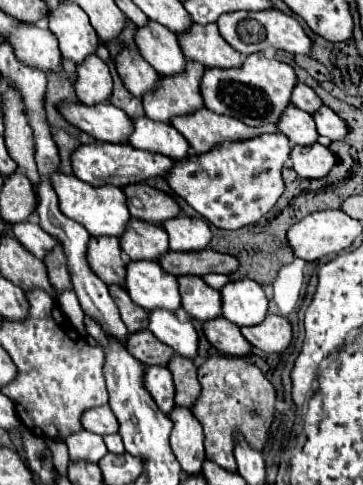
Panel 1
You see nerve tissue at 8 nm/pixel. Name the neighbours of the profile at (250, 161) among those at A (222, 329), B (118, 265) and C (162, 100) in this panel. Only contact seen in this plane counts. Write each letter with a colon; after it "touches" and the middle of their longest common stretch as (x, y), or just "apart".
A: apart
B: apart
C: apart

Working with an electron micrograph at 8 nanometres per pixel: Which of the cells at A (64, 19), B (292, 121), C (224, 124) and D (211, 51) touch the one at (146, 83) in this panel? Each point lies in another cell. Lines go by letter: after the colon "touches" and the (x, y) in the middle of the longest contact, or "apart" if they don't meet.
A: apart
B: apart
C: apart
D: apart

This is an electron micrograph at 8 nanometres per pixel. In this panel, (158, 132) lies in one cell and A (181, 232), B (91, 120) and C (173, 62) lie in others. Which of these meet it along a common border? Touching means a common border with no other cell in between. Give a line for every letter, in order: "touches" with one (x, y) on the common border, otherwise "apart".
A: apart
B: touches (130, 129)
C: apart

